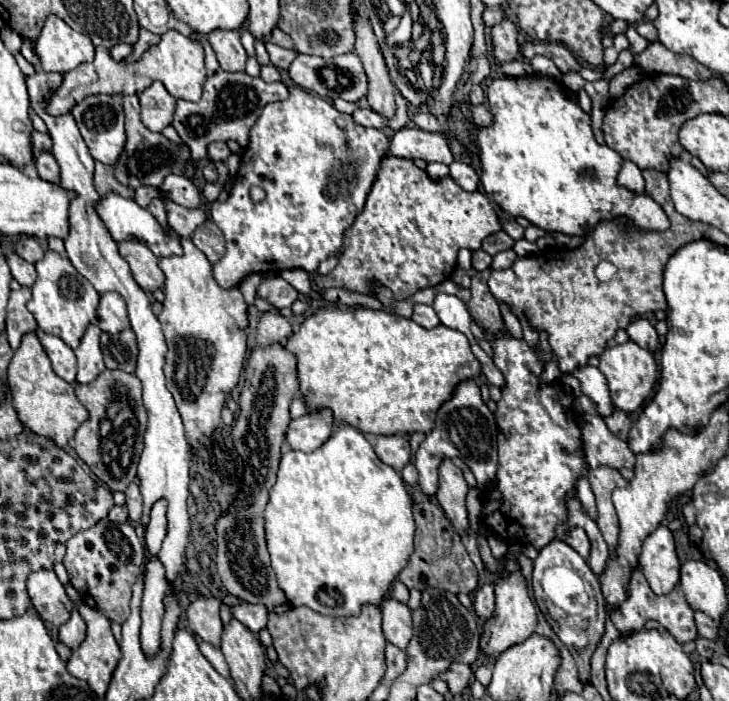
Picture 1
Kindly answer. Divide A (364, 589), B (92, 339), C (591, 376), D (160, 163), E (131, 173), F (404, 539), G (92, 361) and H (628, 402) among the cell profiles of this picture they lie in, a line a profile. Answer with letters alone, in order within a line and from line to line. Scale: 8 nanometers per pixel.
A F
B G
C
D E
H

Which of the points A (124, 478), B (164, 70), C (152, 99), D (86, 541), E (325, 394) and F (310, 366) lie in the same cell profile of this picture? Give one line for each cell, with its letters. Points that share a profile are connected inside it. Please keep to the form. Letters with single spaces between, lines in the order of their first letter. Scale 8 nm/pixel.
A
B
C
D
E F

